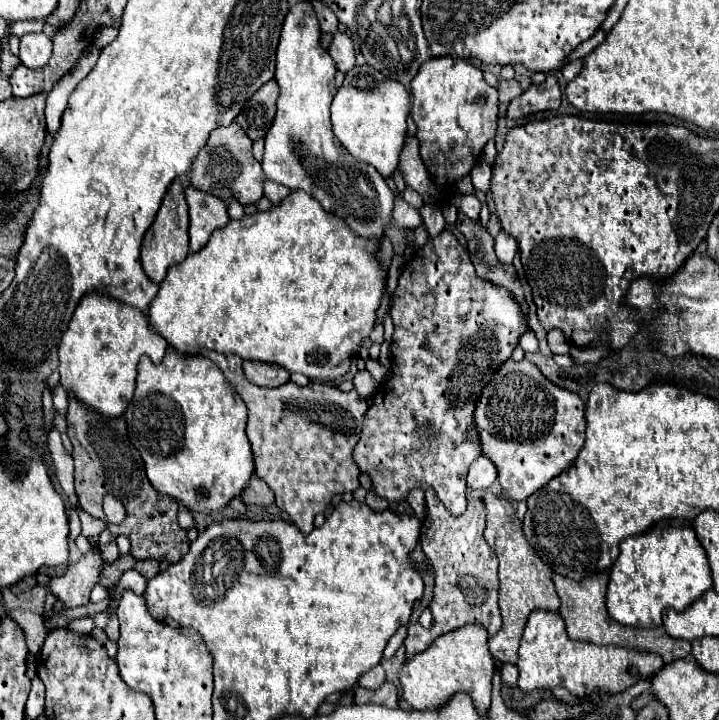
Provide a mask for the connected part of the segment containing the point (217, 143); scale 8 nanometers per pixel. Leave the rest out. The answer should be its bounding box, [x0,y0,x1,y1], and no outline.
[188,122,266,206]

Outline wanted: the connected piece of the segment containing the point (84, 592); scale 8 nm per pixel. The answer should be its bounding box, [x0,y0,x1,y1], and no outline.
[46,546,104,608]

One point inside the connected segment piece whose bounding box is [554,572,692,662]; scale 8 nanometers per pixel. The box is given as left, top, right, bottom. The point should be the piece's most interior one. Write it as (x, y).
(582, 604)

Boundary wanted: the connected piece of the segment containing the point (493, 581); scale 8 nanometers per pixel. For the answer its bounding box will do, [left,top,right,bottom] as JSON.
[404,488,500,656]

